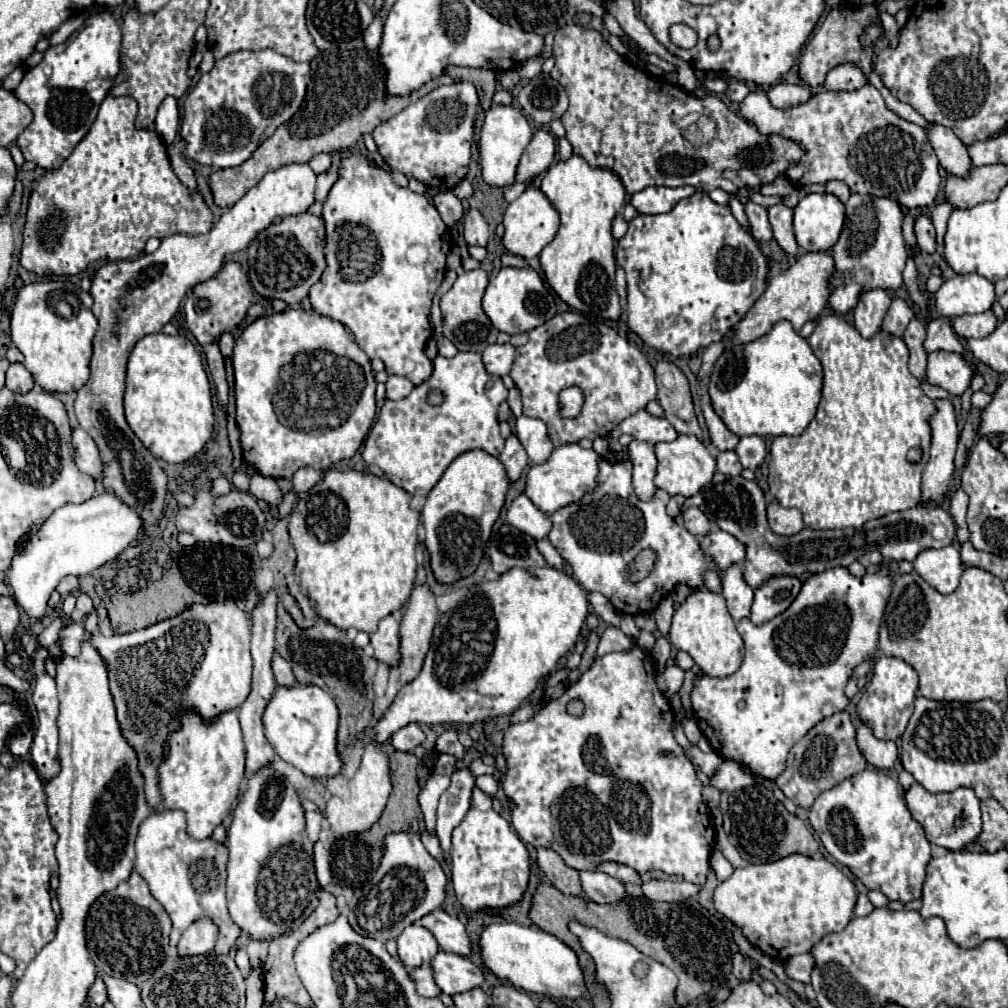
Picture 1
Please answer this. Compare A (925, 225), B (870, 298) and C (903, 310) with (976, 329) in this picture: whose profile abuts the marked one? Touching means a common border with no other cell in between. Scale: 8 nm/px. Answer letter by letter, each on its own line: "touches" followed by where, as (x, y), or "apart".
A: apart
B: apart
C: apart

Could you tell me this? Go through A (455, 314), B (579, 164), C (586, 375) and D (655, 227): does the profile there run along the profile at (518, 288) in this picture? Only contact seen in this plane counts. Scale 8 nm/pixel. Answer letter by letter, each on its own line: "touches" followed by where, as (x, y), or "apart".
A: touches (484, 310)
B: touches (548, 286)
C: touches (542, 323)
D: apart

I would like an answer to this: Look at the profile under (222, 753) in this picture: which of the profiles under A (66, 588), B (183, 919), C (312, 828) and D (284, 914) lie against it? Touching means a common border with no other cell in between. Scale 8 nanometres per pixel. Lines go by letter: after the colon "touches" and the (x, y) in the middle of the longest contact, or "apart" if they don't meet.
A: apart
B: touches (185, 824)
C: apart
D: touches (237, 796)

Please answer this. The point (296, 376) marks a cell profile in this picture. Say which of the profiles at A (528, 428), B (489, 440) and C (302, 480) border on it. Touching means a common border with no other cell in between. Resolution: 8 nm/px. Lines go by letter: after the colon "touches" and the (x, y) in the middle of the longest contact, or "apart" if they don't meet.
A: apart
B: touches (368, 430)
C: touches (309, 466)

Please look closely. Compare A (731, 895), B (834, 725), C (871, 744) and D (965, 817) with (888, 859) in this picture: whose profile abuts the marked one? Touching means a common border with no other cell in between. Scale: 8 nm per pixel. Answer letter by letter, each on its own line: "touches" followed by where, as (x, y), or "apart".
A: touches (836, 863)
B: touches (834, 786)
C: touches (879, 769)
D: touches (915, 819)

